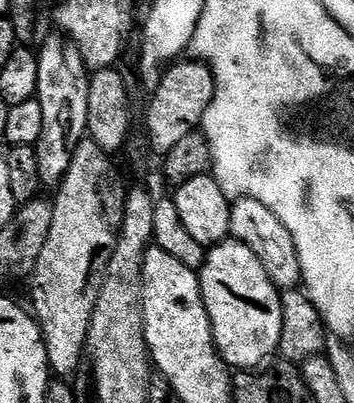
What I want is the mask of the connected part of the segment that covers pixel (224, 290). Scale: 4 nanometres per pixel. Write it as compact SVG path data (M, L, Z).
M229 237L207 252L198 274L216 348L229 368L256 369L271 360L280 346L284 306L280 300L281 288L268 276L260 258L245 243Z

